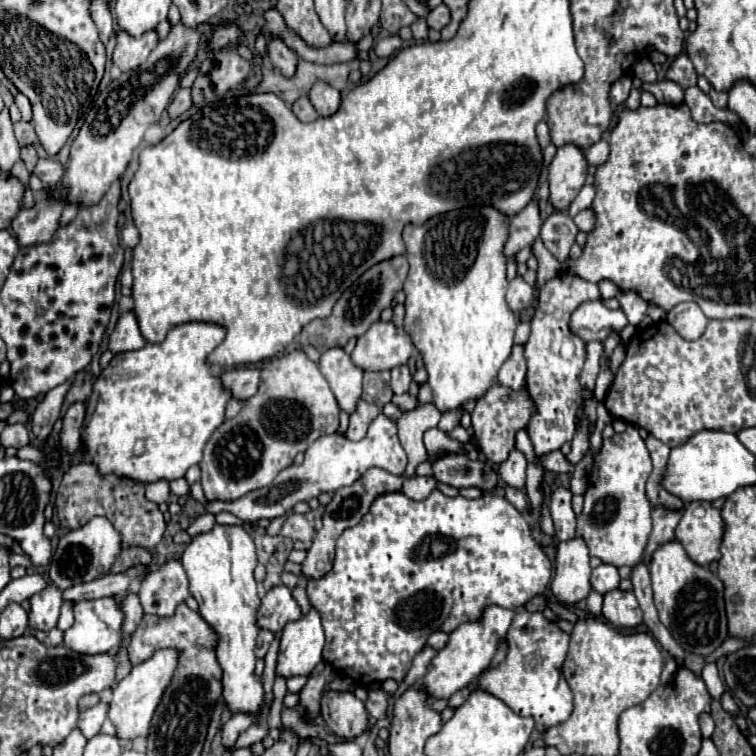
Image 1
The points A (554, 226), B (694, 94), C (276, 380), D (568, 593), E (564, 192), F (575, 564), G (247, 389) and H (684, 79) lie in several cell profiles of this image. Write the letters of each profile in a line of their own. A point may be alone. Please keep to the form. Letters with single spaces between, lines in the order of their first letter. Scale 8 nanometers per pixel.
A
B
C
D F
E
G
H

